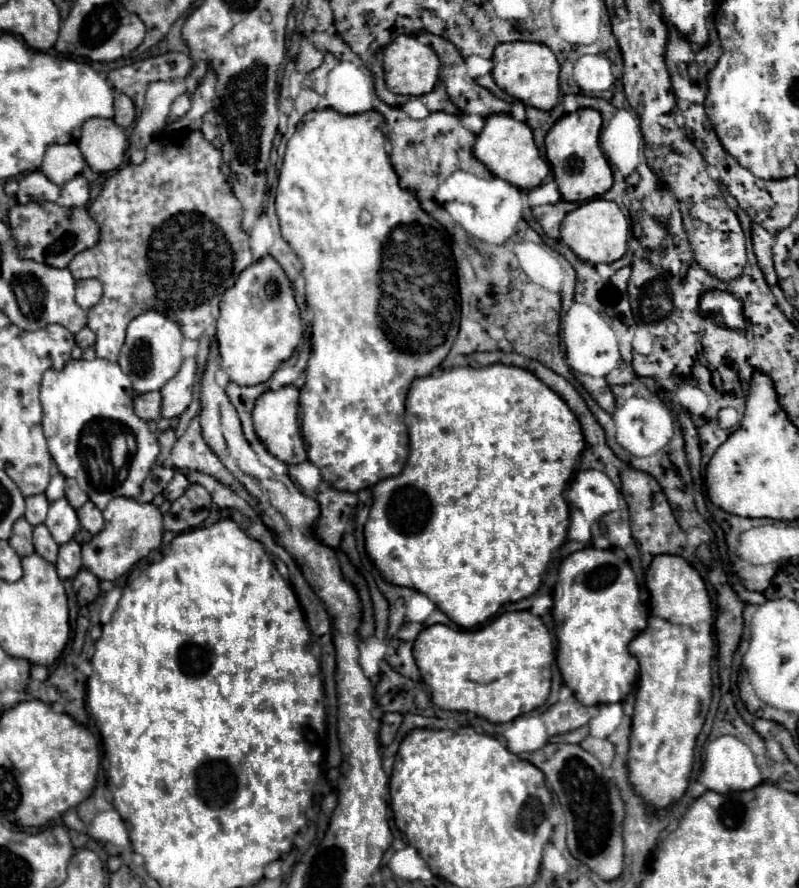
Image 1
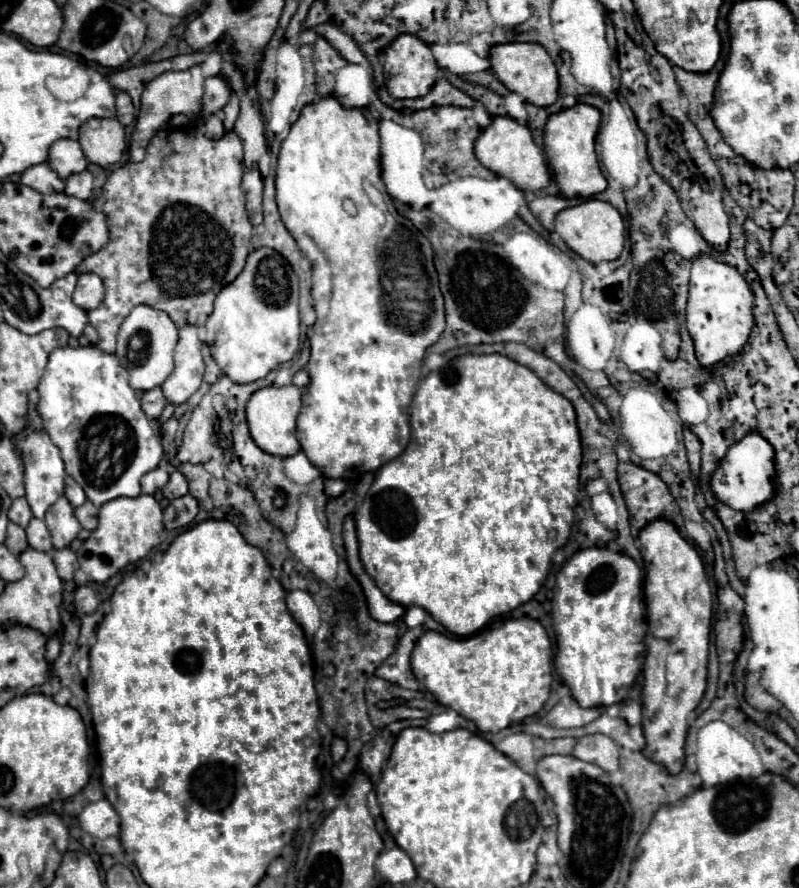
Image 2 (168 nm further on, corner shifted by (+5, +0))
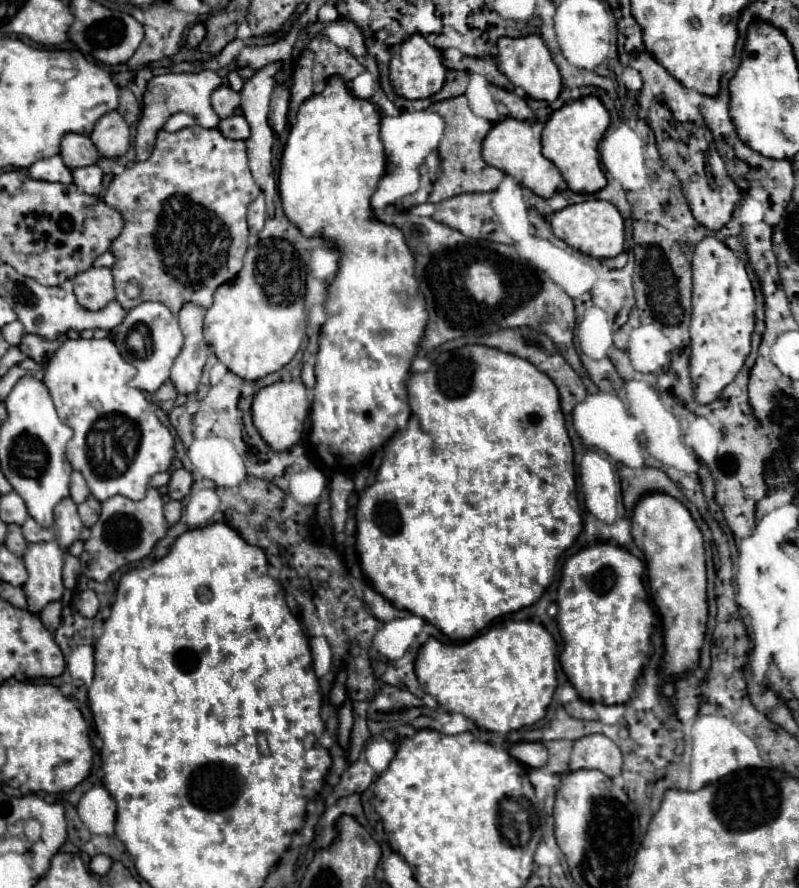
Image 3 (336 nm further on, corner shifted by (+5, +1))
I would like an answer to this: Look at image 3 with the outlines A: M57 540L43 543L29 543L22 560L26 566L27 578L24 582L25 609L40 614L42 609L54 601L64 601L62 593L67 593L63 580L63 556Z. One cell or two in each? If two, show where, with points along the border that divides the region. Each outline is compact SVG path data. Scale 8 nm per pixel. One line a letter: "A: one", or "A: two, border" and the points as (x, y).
A: one

